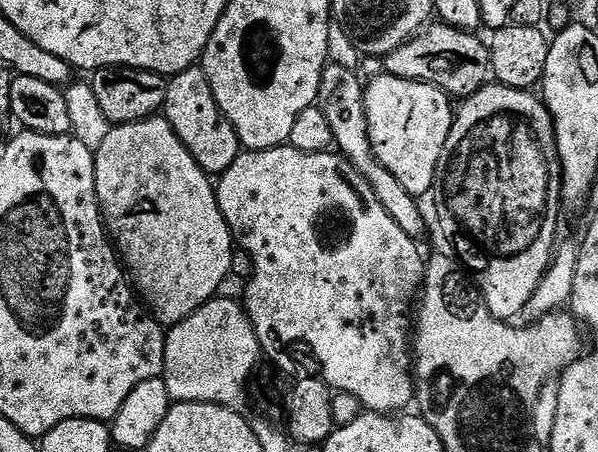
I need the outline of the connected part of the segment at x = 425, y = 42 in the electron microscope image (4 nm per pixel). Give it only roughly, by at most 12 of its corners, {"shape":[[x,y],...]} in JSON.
{"shape":[[436,23],[385,72],[465,99],[491,78],[477,34]]}

